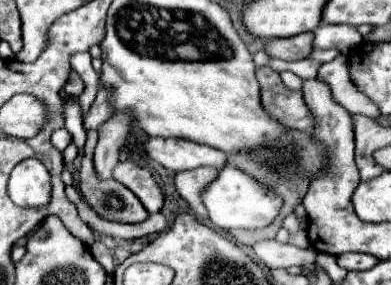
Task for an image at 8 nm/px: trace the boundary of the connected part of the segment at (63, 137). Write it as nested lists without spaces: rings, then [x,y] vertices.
[[[64,128],[52,132],[52,146],[54,146],[56,150],[60,150],[60,152],[70,144],[70,140],[72,140],[72,136],[70,136],[68,130],[64,130]]]

